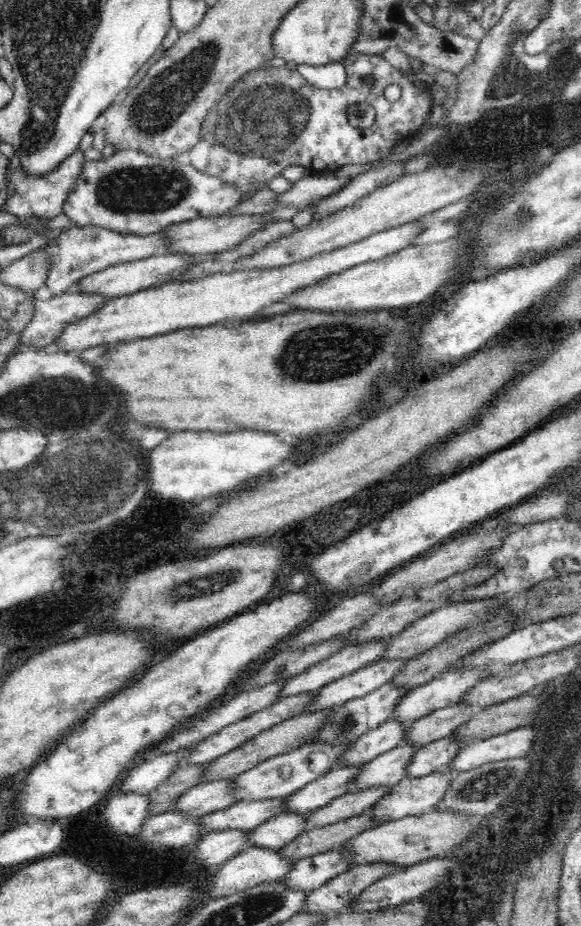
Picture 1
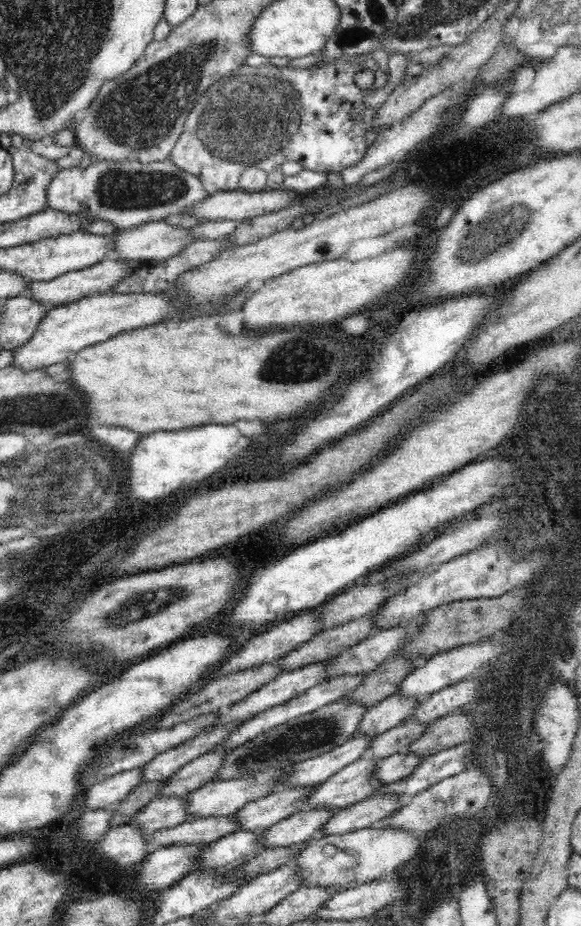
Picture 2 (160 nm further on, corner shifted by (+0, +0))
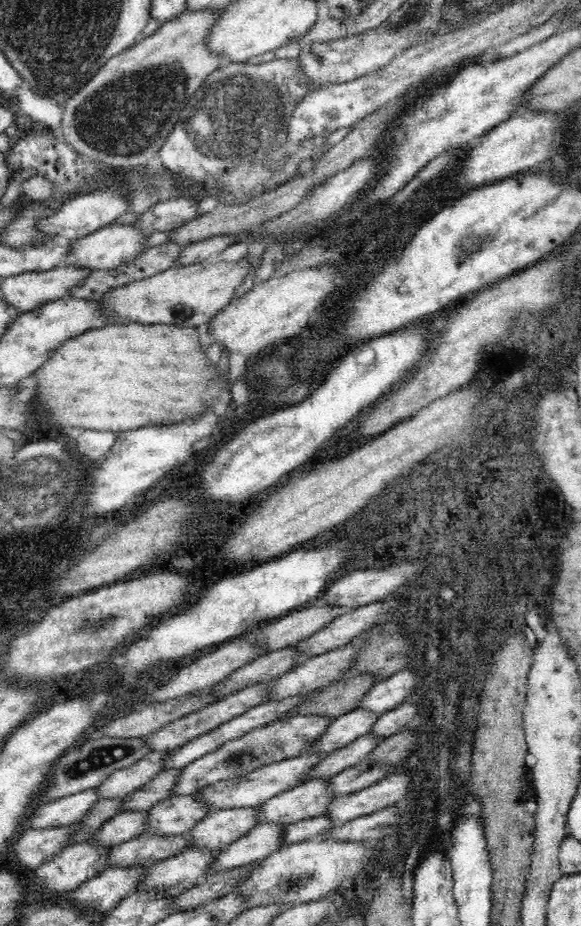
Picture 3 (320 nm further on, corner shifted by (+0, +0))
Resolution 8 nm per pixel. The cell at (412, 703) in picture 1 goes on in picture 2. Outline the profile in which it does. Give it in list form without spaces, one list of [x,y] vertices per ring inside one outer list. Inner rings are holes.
[[[394,694],[369,706],[362,716],[362,720],[358,723],[354,736],[364,734],[376,736],[395,726],[402,725],[413,713],[418,703],[428,697],[429,695],[418,696],[418,698],[402,698]]]

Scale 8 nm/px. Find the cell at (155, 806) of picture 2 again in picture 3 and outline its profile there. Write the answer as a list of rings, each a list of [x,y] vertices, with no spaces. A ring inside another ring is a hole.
[[[134,810],[120,812],[109,818],[93,836],[91,842],[99,842],[103,846],[120,844],[144,834],[147,827],[147,811]]]

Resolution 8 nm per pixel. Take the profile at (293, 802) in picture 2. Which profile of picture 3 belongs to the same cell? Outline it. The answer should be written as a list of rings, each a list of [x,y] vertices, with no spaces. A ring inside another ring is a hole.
[[[248,806],[248,808],[230,808],[228,810],[219,810],[219,811],[210,811],[201,821],[198,821],[190,831],[185,833],[187,838],[189,838],[189,846],[190,848],[186,849],[193,849],[196,850],[196,848],[199,848],[199,850],[213,850],[213,852],[216,852],[216,850],[220,850],[223,847],[227,847],[229,844],[232,844],[235,840],[238,840],[239,838],[242,838],[246,833],[249,832],[249,830],[252,830],[257,825],[257,806]]]

